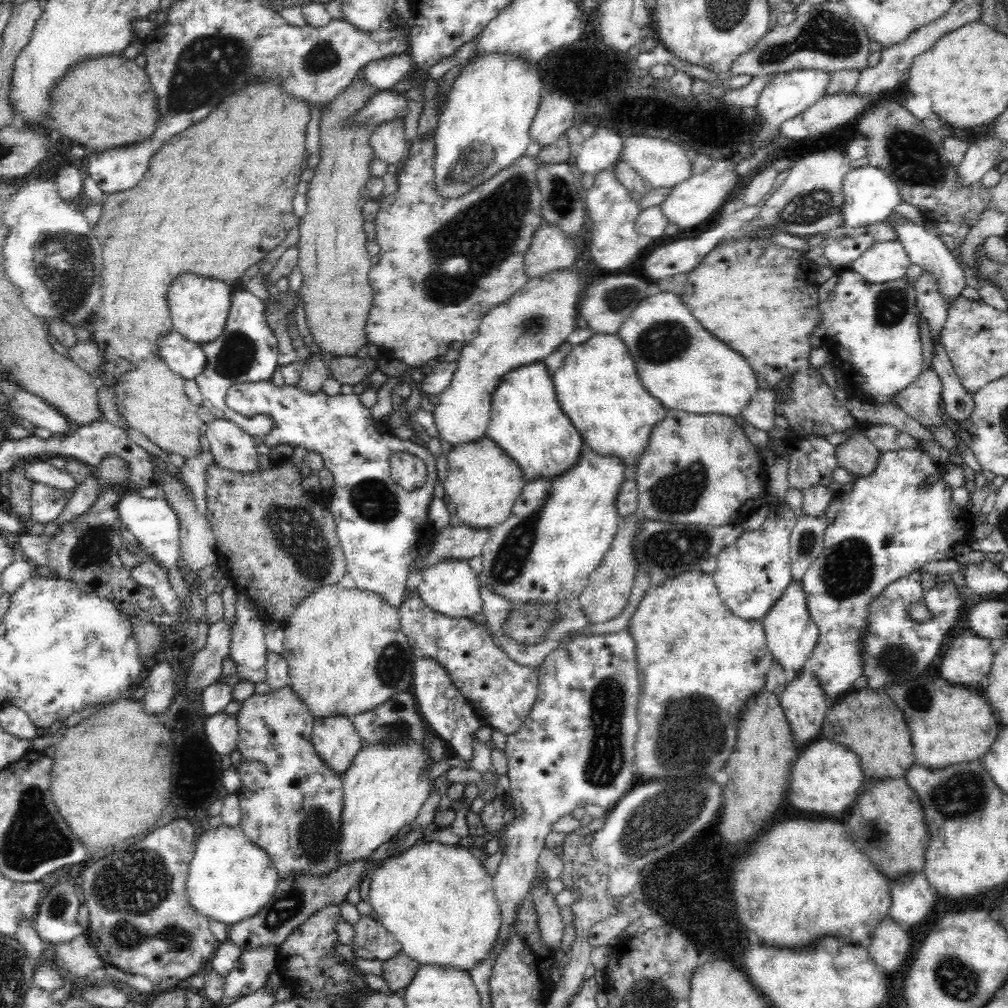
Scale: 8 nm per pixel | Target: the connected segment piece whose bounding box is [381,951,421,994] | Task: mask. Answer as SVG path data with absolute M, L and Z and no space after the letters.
M400 951L396 956L383 961L381 976L388 982L391 990L400 994L410 984L421 964Z

